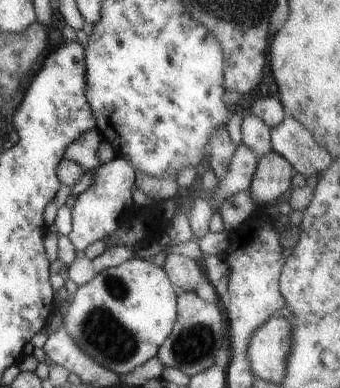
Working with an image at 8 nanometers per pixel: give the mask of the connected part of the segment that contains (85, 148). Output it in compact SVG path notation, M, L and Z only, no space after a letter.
M88 129L84 133L80 133L66 149L64 149L64 157L66 160L80 165L84 172L90 172L92 169L102 165L102 161L98 159L97 145L101 139L100 133L94 129Z

